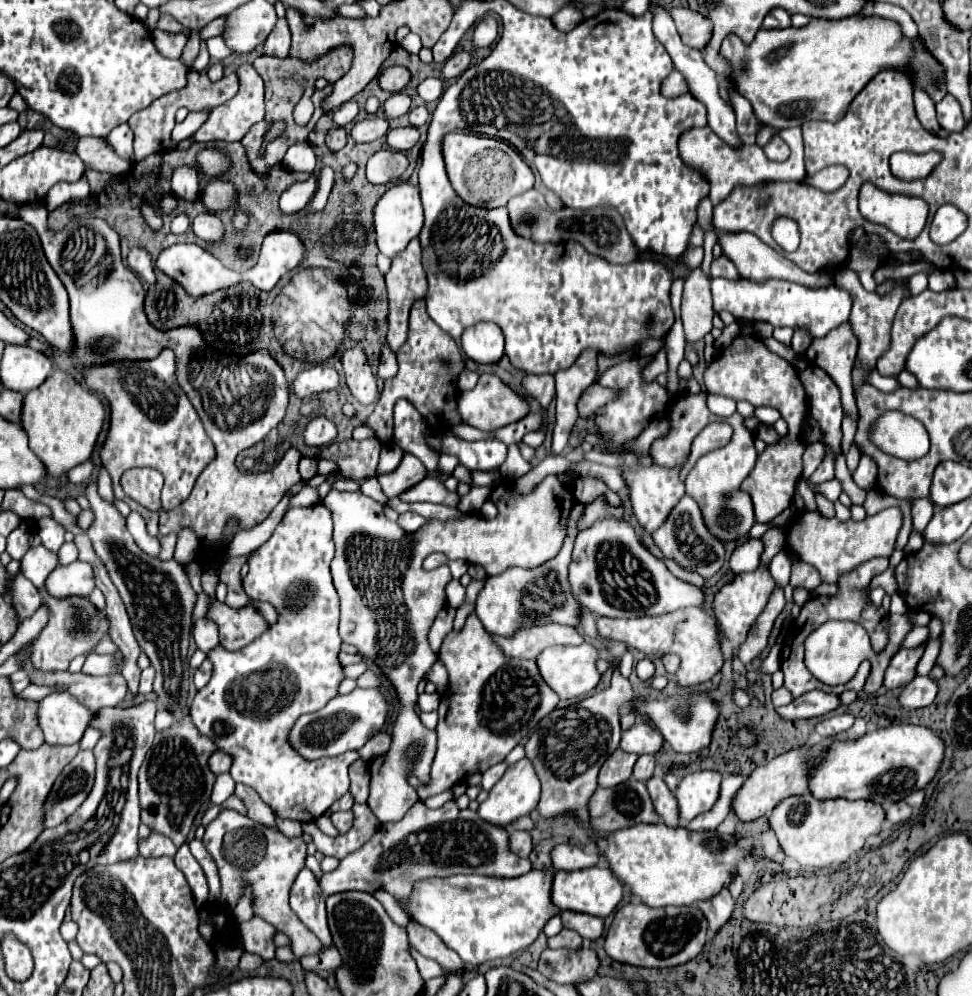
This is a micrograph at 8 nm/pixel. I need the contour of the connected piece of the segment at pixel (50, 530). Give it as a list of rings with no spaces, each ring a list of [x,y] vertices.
[[[43,517],[37,521],[37,533],[41,537],[41,545],[45,549],[49,549],[51,553],[57,553],[63,545],[63,535],[65,535],[65,529],[61,523],[57,523],[53,517]]]

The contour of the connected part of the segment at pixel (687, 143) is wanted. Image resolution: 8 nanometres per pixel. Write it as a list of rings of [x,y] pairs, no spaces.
[[[794,127],[793,129],[785,129],[779,133],[781,139],[788,143],[791,149],[791,157],[785,163],[773,163],[765,157],[763,149],[759,145],[745,145],[739,153],[735,153],[735,149],[727,149],[727,145],[723,145],[723,141],[719,141],[719,137],[715,137],[715,133],[711,133],[711,129],[689,129],[687,133],[683,133],[681,141],[679,141],[679,151],[683,161],[689,161],[691,167],[699,169],[701,173],[707,173],[709,185],[711,185],[711,193],[709,199],[715,205],[723,203],[733,189],[737,187],[753,187],[759,181],[801,181],[805,185],[811,185],[815,189],[823,189],[823,191],[835,191],[839,189],[847,177],[849,177],[849,169],[847,167],[827,167],[817,171],[815,175],[805,175],[805,162],[804,162],[804,144],[802,138],[801,127]]]

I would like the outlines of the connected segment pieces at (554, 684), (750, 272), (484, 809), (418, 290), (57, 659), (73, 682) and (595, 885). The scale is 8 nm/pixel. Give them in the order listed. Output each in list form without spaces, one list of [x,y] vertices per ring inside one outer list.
[[[583,643],[579,647],[551,647],[551,649],[545,649],[537,657],[537,665],[539,665],[539,671],[541,671],[543,679],[547,681],[547,685],[561,699],[573,699],[573,697],[581,697],[581,695],[589,693],[599,683],[601,673],[597,671],[597,659],[599,659],[597,649],[591,643]]]
[[[737,233],[737,235],[720,235],[720,245],[723,254],[727,255],[735,267],[739,269],[743,279],[751,279],[751,281],[765,281],[767,275],[773,275],[773,279],[785,279],[785,281],[795,281],[813,289],[819,289],[823,285],[831,283],[831,277],[827,273],[805,273],[801,271],[797,265],[793,265],[789,259],[785,259],[781,253],[777,253],[773,248],[764,244],[757,237],[753,237],[751,233]]]
[[[527,757],[517,761],[507,769],[507,773],[501,777],[501,781],[489,791],[489,799],[479,805],[479,817],[485,817],[485,821],[501,827],[509,827],[517,817],[531,813],[541,797],[541,781],[535,773],[535,767]]]
[[[411,239],[405,251],[397,253],[391,259],[391,269],[385,275],[387,279],[387,293],[389,293],[389,333],[387,333],[387,343],[393,351],[397,351],[405,341],[407,341],[407,329],[409,329],[409,311],[411,305],[417,299],[423,299],[423,293],[427,293],[427,279],[423,273],[421,265],[421,247],[419,239]]]
[[[41,589],[43,603],[49,605],[51,617],[47,627],[39,633],[37,639],[33,639],[33,667],[41,671],[67,671],[69,663],[75,655],[85,655],[103,633],[107,633],[109,623],[103,613],[99,613],[87,599],[83,597],[69,597],[63,601],[55,601],[47,595],[45,589]]]
[[[33,671],[35,685],[67,685],[71,695],[79,697],[89,709],[115,707],[127,695],[127,681],[123,675],[107,675],[107,677],[91,677],[83,673],[51,673],[43,675]]]
[[[589,867],[583,871],[555,871],[551,885],[551,903],[561,911],[579,911],[595,917],[607,917],[623,897],[623,887],[609,869]]]

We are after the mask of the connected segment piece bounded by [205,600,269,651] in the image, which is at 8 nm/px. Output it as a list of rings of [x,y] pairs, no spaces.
[[[215,600],[209,603],[205,617],[217,625],[219,641],[229,651],[243,649],[269,627],[251,605],[243,609],[231,609],[225,603]]]

